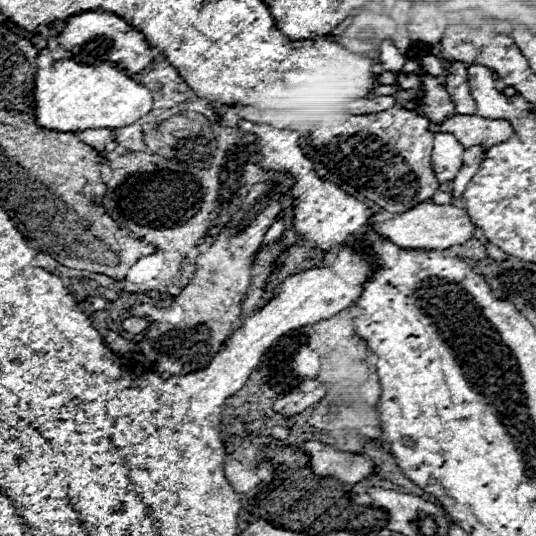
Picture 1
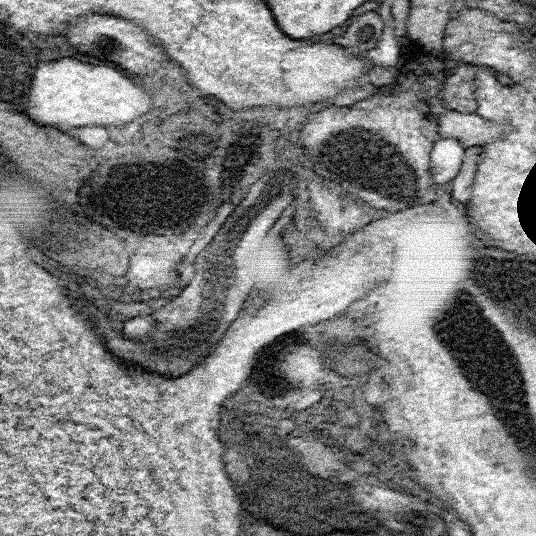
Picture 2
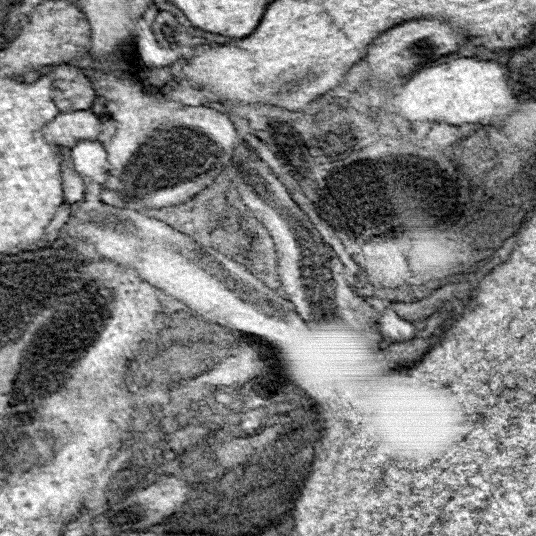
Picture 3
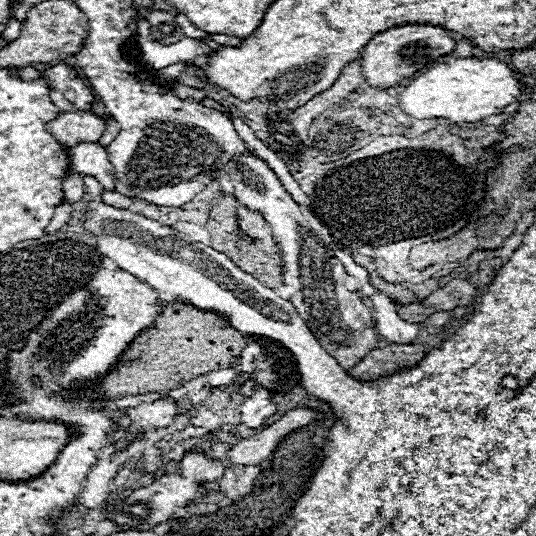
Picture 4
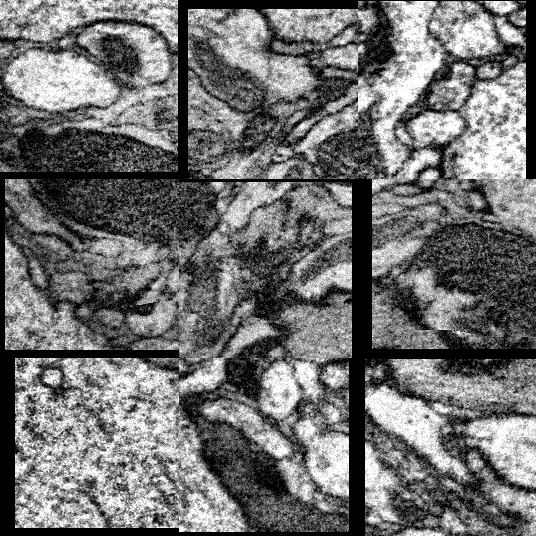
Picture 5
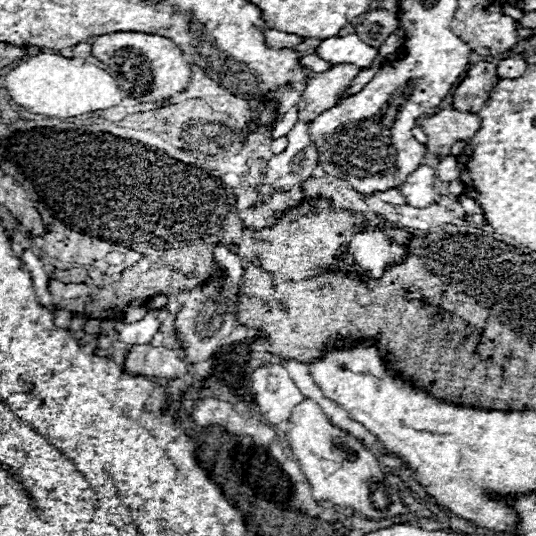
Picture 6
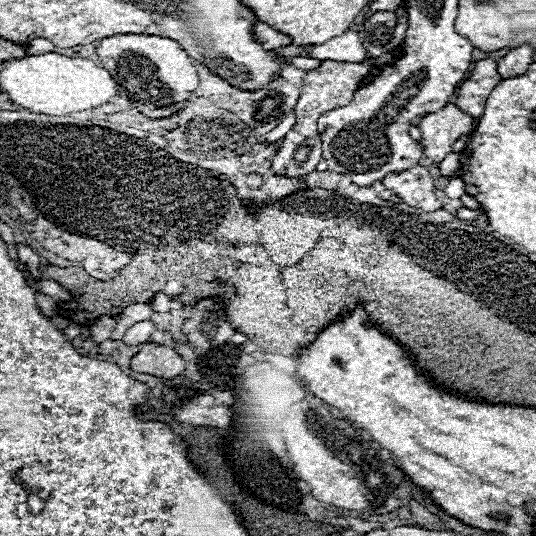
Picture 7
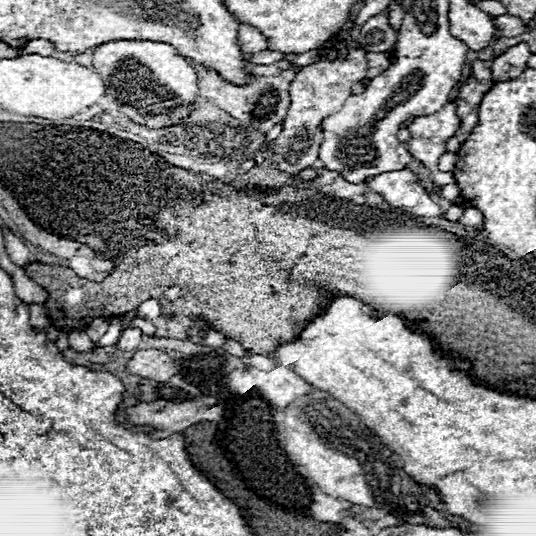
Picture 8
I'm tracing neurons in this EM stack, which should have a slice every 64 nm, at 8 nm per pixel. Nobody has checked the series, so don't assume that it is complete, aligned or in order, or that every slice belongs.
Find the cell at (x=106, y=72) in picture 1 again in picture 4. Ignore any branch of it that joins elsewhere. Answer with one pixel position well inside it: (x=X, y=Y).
(x=467, y=90)

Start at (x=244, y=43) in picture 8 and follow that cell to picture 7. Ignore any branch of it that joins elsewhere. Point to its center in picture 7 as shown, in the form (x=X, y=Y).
(x=265, y=34)

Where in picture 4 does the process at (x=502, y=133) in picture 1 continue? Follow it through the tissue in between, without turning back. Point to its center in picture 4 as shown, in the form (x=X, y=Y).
(x=69, y=129)

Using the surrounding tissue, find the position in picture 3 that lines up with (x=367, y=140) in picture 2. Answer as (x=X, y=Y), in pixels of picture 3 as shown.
(x=168, y=140)

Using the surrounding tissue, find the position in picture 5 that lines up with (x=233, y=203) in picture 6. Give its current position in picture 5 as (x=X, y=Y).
(x=218, y=205)

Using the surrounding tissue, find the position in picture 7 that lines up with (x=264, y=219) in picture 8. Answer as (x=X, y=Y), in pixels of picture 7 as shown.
(x=272, y=215)

